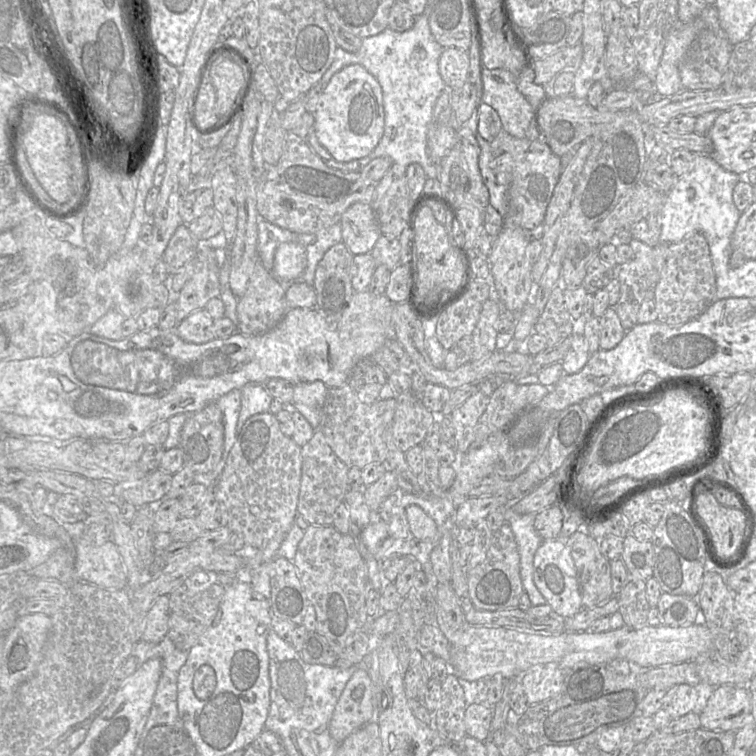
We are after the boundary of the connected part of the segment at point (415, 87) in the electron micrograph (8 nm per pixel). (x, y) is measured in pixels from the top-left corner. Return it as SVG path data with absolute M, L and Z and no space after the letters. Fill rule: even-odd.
M424 14L415 17L413 26L404 32L396 32L387 27L377 35L362 39L361 46L355 53L337 47L330 67L319 80L322 88L342 68L351 64L361 65L381 88L384 130L380 141L369 155L348 162L330 159L325 164L343 172L359 172L371 160L387 157L392 163L405 168L411 163L418 163L423 167L426 178L437 178L437 166L431 161L427 150L427 133L432 124L435 103L447 88L439 72L439 58L444 49L431 34L428 16ZM417 48L426 51L423 60L415 60L413 53Z

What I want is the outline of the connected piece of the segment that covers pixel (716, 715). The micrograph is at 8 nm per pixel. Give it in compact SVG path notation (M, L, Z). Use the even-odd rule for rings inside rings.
M721 685L711 692L704 710L699 714L701 728L710 731L737 732L747 724L753 724L751 698L744 686Z

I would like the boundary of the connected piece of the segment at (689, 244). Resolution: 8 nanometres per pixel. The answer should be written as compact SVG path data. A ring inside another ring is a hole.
M702 234L668 244L665 263L653 289L658 322L668 326L680 326L697 318L716 300L716 276L709 245Z

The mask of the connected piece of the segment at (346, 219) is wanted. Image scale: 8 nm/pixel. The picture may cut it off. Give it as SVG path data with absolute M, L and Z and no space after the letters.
M355 202L343 213L339 225L342 243L352 255L370 253L381 235L370 204Z

